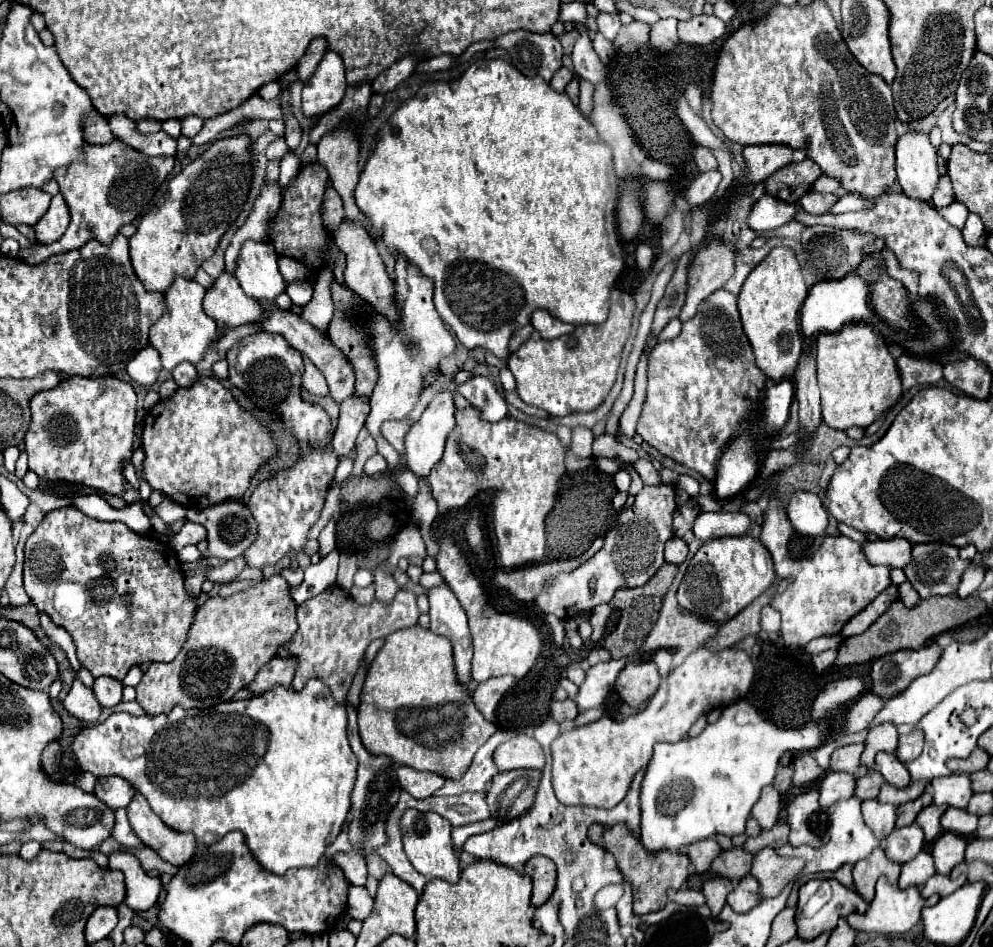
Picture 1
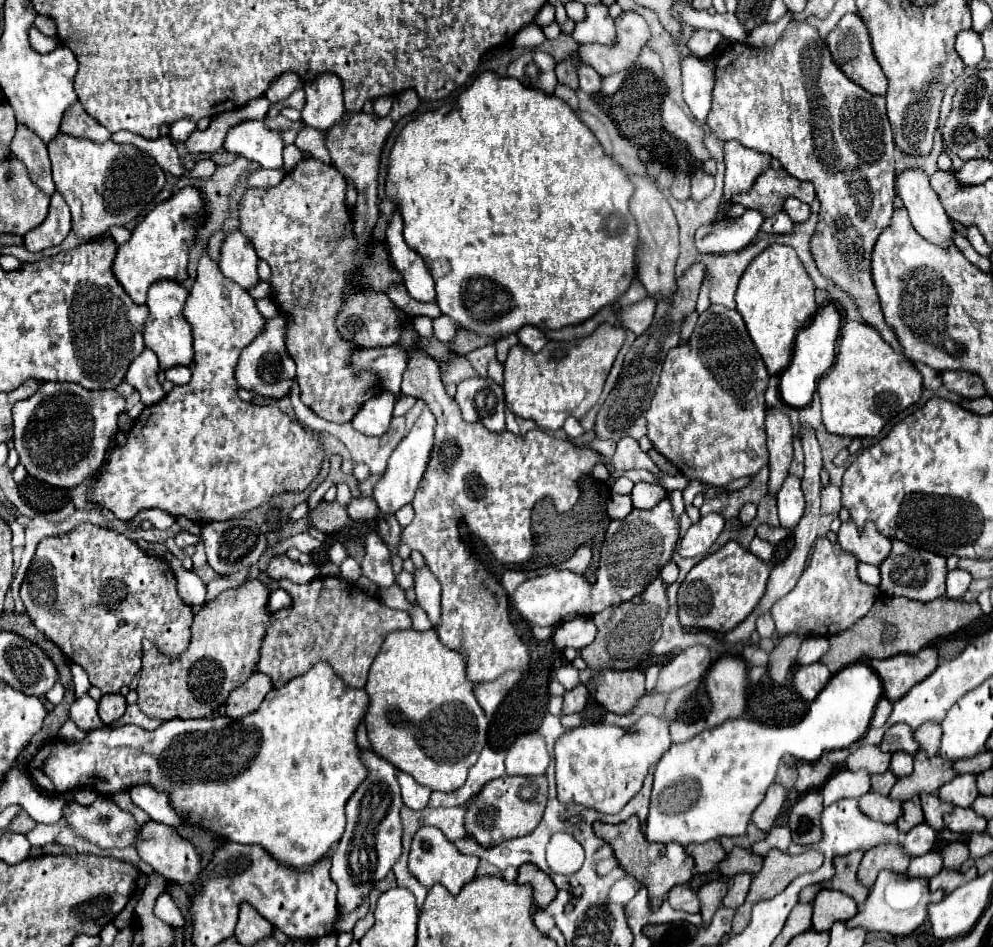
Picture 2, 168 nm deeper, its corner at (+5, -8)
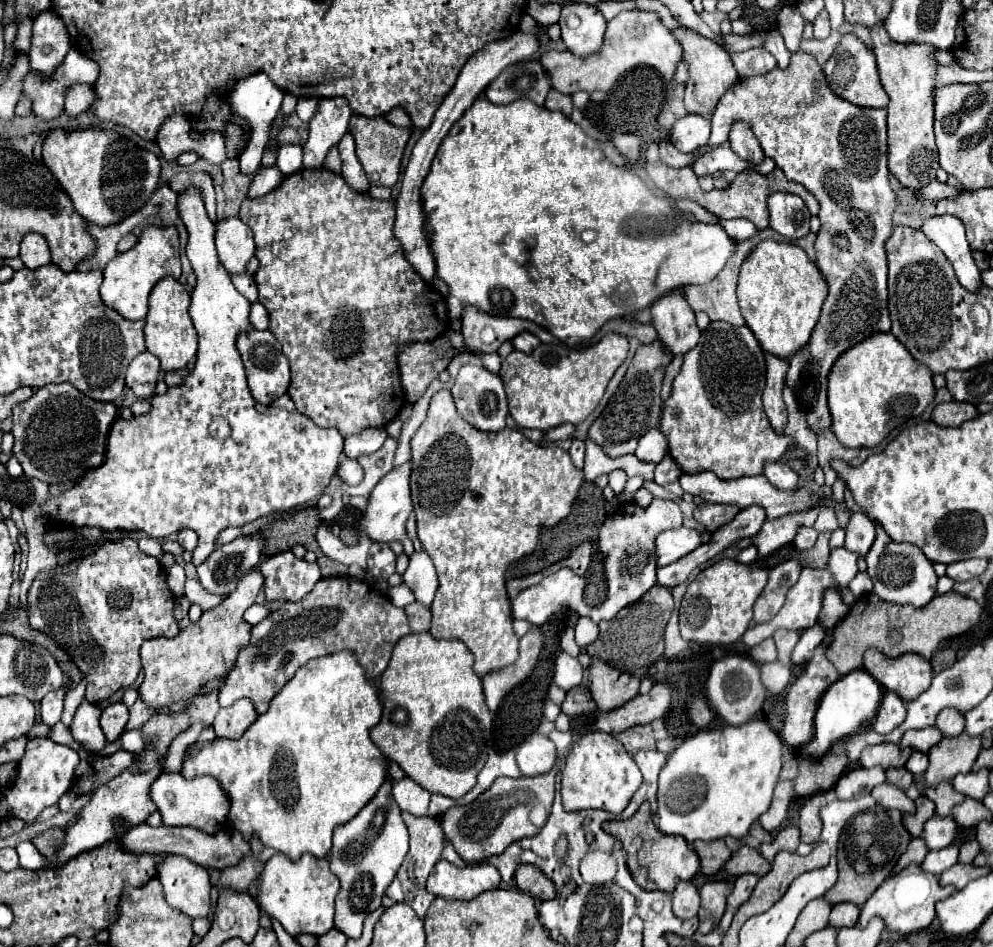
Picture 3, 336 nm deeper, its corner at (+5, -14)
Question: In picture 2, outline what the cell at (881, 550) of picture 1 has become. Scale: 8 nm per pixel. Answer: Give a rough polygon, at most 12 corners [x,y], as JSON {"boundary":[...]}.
{"boundary":[[852,519],[838,531],[838,543],[858,561],[880,565],[890,555],[890,539]]}

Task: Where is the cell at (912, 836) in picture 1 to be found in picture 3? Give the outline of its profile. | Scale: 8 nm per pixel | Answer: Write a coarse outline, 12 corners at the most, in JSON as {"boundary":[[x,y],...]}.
{"boundary":[[932,817],[922,839],[928,851],[948,847],[956,837],[952,817]]}

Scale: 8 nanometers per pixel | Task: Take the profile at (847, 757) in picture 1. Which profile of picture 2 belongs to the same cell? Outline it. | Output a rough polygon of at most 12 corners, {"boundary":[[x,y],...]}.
{"boundary":[[862,745],[848,759],[848,769],[886,773],[892,753],[880,745]]}

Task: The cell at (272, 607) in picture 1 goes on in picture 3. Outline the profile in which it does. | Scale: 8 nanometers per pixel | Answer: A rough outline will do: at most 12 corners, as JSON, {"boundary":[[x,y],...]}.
{"boundary":[[262,573],[174,639],[142,643],[140,699],[186,703],[230,675]]}

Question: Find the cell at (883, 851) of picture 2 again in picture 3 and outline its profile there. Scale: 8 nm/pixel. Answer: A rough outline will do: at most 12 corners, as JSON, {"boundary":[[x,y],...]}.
{"boundary":[[912,839],[894,865],[894,873],[922,863],[928,849],[924,839]]}

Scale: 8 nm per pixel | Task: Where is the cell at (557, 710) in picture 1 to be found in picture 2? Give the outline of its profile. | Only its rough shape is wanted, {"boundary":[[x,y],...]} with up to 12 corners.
{"boundary":[[576,685],[566,691],[562,715],[580,713],[588,701],[588,689]]}

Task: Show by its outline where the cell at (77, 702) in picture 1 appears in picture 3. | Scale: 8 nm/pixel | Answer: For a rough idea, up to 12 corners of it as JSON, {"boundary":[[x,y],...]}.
{"boundary":[[84,701],[70,725],[72,737],[94,753],[106,745],[100,707]]}

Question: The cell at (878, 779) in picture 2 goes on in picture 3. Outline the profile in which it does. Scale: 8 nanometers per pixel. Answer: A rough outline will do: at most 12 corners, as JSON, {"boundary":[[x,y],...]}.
{"boundary":[[904,767],[886,771],[886,783],[906,791],[914,775]]}

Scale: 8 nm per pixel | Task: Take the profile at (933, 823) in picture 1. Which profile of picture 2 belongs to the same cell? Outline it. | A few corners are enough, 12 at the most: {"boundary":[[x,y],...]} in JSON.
{"boundary":[[922,793],[928,825],[944,827],[944,813],[952,803],[940,801],[936,793]]}

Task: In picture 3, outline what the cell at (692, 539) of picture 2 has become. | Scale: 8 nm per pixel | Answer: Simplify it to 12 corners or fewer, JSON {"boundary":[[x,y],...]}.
{"boundary":[[696,529],[656,537],[658,565],[670,565],[702,545]]}

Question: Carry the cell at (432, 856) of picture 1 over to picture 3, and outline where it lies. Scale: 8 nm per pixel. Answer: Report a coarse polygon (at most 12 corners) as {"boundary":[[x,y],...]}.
{"boundary":[[444,859],[426,889],[446,901],[468,901],[496,889],[490,863],[454,867]]}

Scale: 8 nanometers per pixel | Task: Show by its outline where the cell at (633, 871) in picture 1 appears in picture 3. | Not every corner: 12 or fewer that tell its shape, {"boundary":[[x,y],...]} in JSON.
{"boundary":[[648,803],[602,825],[642,889],[672,893],[700,867],[682,837],[658,831]]}

